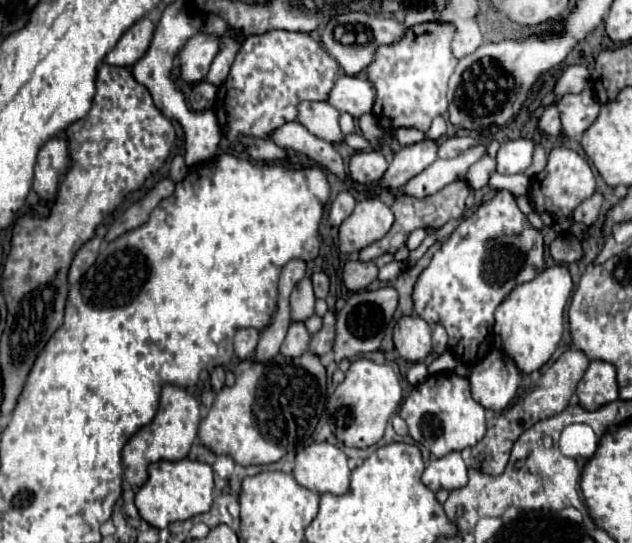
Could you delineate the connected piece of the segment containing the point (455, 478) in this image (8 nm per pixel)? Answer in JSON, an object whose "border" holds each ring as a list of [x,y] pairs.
{"border":[[[453,451],[441,459],[435,459],[427,465],[425,473],[421,475],[421,481],[431,489],[431,491],[439,491],[439,489],[459,489],[467,483],[467,465],[461,459],[461,453]]]}

